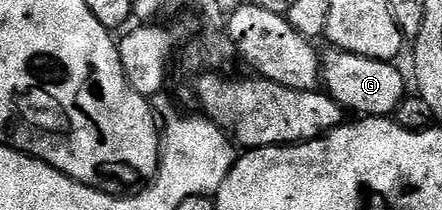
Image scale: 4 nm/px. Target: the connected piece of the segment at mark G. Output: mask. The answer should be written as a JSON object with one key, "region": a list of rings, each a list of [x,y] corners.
{"region":[[[327,50],[321,56],[321,80],[326,91],[348,113],[359,112],[363,118],[387,118],[399,109],[409,89],[394,63],[357,54]]]}

